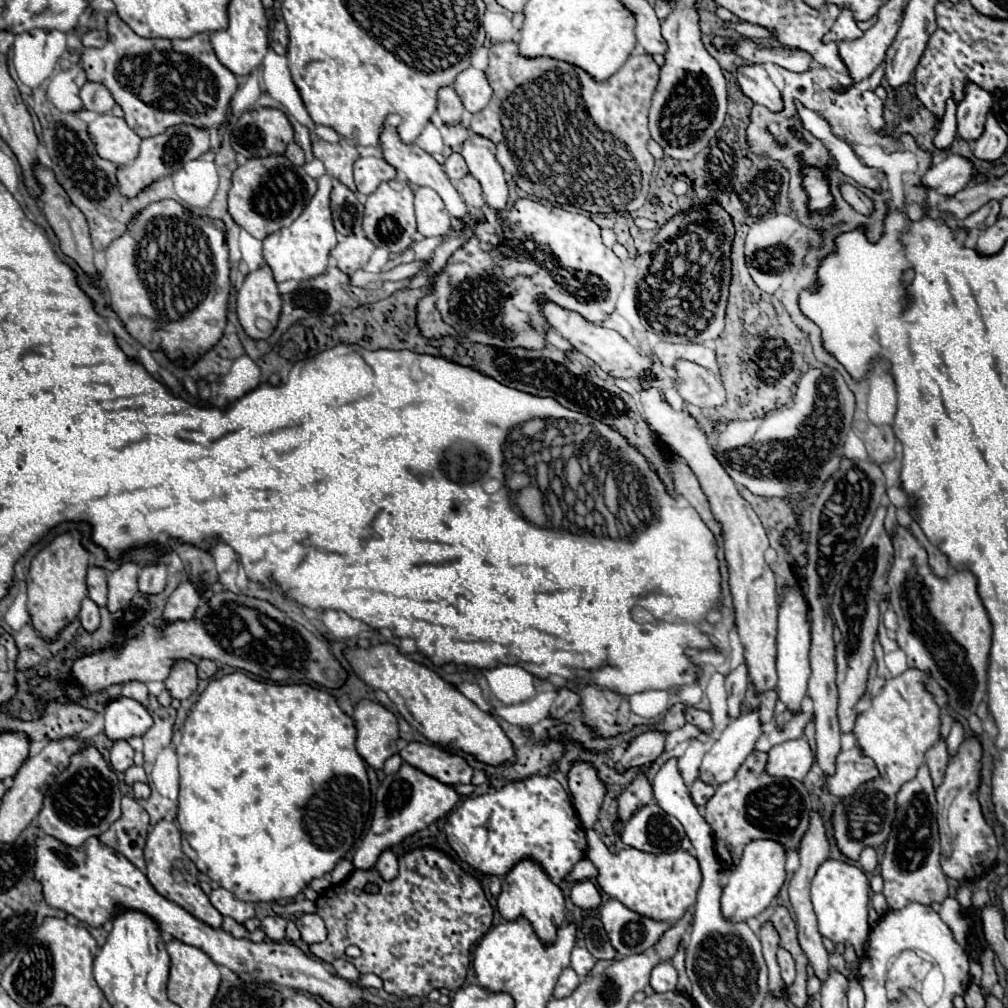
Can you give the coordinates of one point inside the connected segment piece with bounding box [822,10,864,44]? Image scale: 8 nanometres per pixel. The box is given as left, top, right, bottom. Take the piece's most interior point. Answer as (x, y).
(844, 28)

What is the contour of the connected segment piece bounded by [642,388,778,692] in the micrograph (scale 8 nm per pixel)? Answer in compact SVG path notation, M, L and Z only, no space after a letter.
M654 388L642 390L642 404L646 410L648 424L656 430L656 434L662 434L664 440L676 450L692 468L696 474L704 494L708 496L712 514L716 522L722 526L724 536L724 554L728 562L728 584L736 608L736 626L740 630L740 640L744 646L744 660L748 664L750 680L754 682L758 692L776 688L776 614L778 614L778 602L776 602L776 578L770 566L764 560L764 552L768 550L768 538L764 532L762 522L754 514L752 506L740 498L734 480L726 474L726 470L716 460L712 446L708 442L708 436L698 428L694 418L688 412L674 410L668 402L662 400L660 392Z

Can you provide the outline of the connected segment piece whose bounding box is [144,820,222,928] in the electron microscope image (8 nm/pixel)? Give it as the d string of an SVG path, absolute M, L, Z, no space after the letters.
M160 820L148 834L146 838L146 848L144 848L144 858L146 858L146 876L150 880L150 884L156 888L158 894L162 894L166 900L176 902L178 906L182 906L186 912L190 912L192 916L196 916L198 920L202 920L204 924L212 926L212 928L220 928L222 926L222 914L210 904L208 896L202 892L200 882L196 878L198 868L194 866L194 862L182 852L182 834L178 830L178 826L174 822L168 820Z

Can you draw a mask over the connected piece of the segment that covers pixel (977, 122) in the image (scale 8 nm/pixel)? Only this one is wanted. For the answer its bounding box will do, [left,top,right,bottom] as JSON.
[958,84,994,142]

